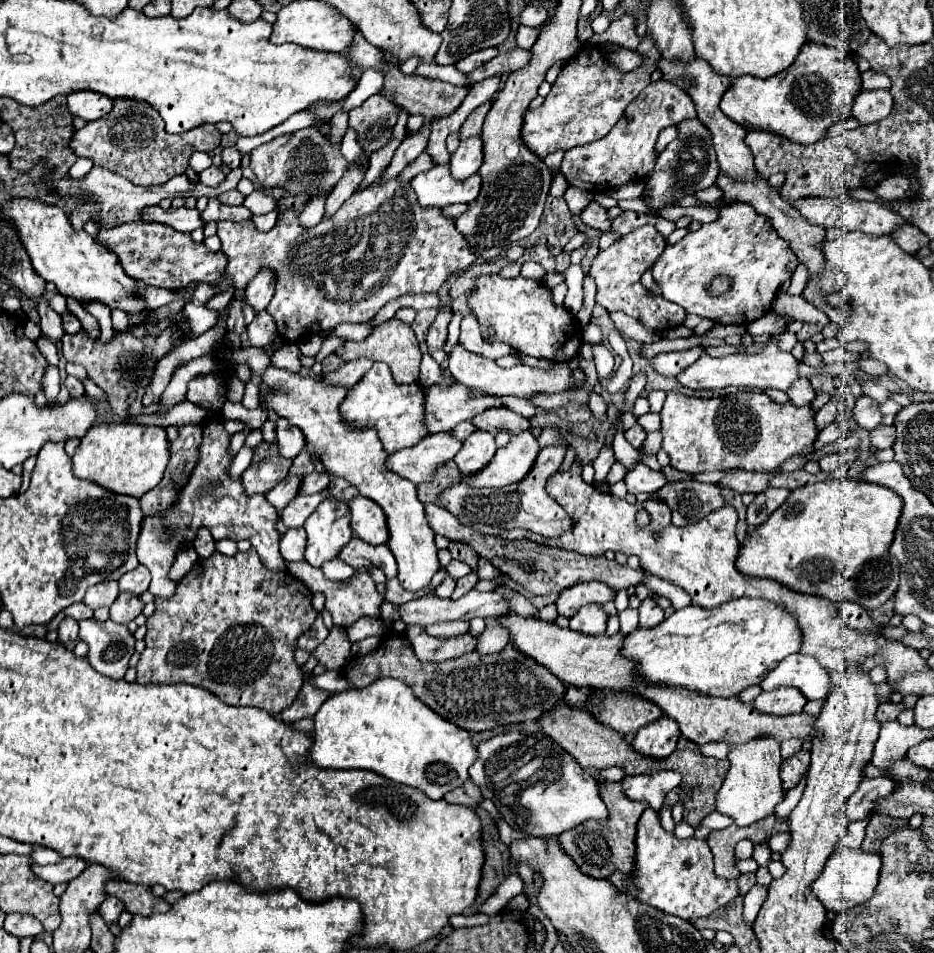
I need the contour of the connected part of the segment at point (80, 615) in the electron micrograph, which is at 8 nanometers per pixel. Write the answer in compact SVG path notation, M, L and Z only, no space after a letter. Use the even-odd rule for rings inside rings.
M74 603L74 605L70 605L70 607L66 607L64 609L64 613L68 615L68 617L74 617L74 619L90 619L92 617L92 609L90 607L86 607L84 603Z

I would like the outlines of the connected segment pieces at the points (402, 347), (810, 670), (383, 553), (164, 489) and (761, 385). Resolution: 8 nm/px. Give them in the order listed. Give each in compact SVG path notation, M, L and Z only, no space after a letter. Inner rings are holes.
M390 319L382 325L378 325L370 333L370 337L366 337L362 343L346 341L336 351L336 355L342 357L344 361L352 361L352 359L358 359L362 355L370 355L368 359L372 359L372 361L384 361L392 367L392 377L394 377L396 383L416 383L418 373L420 373L420 359L422 359L422 353L420 353L420 347L418 347L418 341L416 341L416 335L414 335L412 327L398 321L398 319Z
M794 653L778 663L774 671L762 681L764 691L778 689L782 685L790 685L802 691L806 699L826 699L830 689L830 673L810 655Z
M352 537L352 541L342 549L340 559L352 565L354 569L370 569L378 567L384 571L388 579L396 577L396 559L388 545L368 545L358 537Z
M188 423L188 425L178 427L178 439L170 445L170 461L164 471L164 479L146 495L140 497L144 515L160 513L162 509L170 507L178 499L178 493L182 491L192 469L196 467L200 441L202 441L202 425ZM190 435L194 437L194 445L192 449L184 449L184 441Z
M768 343L760 353L738 353L726 357L702 355L696 363L676 375L678 383L688 389L724 389L724 387L758 387L758 389L780 389L786 391L798 379L798 361L792 353L780 351L776 343Z

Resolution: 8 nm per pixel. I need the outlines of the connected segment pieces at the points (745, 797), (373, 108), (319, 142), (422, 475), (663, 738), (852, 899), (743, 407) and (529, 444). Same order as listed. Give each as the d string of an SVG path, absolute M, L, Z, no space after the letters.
M758 737L748 741L746 745L732 747L730 755L730 771L722 789L716 795L716 809L734 819L738 827L748 827L754 821L760 821L774 813L774 807L784 799L782 779L780 779L780 743L770 737Z
M372 95L370 99L366 99L362 103L362 107L356 107L348 113L348 117L350 117L348 127L358 133L358 141L362 145L362 149L366 153L374 153L374 151L378 151L380 147L384 147L388 143L388 139L392 135L392 127L398 121L398 113L400 113L398 105L394 105L390 99L386 99L384 95Z
M308 127L302 131L294 131L288 135L280 135L250 153L250 167L262 187L286 187L294 195L306 191L308 195L328 193L346 173L346 159L340 153L340 145L332 145L330 139L322 137L316 127Z
M434 433L424 437L418 445L390 455L388 469L414 485L430 483L436 469L452 461L460 447L462 441L458 441L452 433Z
M664 715L662 719L658 719L658 723L648 723L646 727L642 727L642 731L636 733L632 745L642 755L662 759L676 749L678 739L678 725L674 723L674 719Z
M840 849L838 855L830 855L820 877L812 883L812 893L820 899L820 903L824 907L828 907L828 911L838 911L838 913L846 913L848 909L866 903L876 885L878 885L878 877L880 877L880 867L882 867L882 859L878 853L866 853L862 849Z
M740 391L740 393L730 393L730 395L724 395L724 397L716 397L716 399L698 399L698 397L686 397L682 393L668 393L666 397L666 403L664 403L664 409L660 413L662 417L662 435L664 435L664 441L662 441L662 449L668 453L670 457L670 467L678 469L678 471L684 471L684 473L704 473L704 471L728 471L728 469L744 469L744 471L758 471L758 473L776 473L780 471L780 467L784 465L784 461L788 461L790 457L796 457L796 455L812 455L814 453L814 441L818 437L818 427L814 423L814 415L816 411L806 405L806 407L796 407L794 403L776 403L772 401L766 393L758 393L758 391Z
M522 431L514 435L510 443L496 451L492 463L466 481L472 487L504 487L510 483L522 481L530 467L534 467L534 459L538 457L540 445L530 431Z

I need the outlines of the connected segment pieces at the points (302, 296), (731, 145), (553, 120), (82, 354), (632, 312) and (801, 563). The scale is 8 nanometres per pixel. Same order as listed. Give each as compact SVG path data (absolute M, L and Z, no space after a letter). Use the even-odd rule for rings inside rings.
M380 177L360 193L354 193L332 217L324 217L316 227L304 229L298 223L298 211L284 209L278 215L278 221L272 231L262 233L254 227L252 221L218 221L218 237L222 241L222 253L228 257L226 271L214 283L200 283L194 291L194 299L184 307L186 317L190 319L190 329L196 331L196 337L214 327L217 312L206 308L206 302L228 287L234 291L244 289L260 269L272 269L276 275L276 291L270 303L270 317L278 327L278 335L284 341L302 339L312 325L316 323L322 337L326 337L336 325L344 321L370 321L374 315L390 301L404 293L430 293L438 291L440 285L456 271L470 267L476 261L476 255L470 251L466 237L454 227L454 219L446 217L440 207L422 207L416 201L416 195L408 183L402 183L400 177L388 179L386 183Z
M694 57L694 63L666 63L666 59L661 59L657 67L664 73L666 81L674 81L674 79L686 79L688 81L684 91L692 97L692 101L696 105L698 119L712 131L712 141L714 141L714 149L718 153L720 171L732 179L752 181L756 177L756 167L754 167L754 159L752 159L750 149L744 145L746 129L742 125L734 123L732 119L728 119L718 107L722 95L726 93L726 89L730 87L732 81L722 77L722 75L716 75L714 69L710 67L710 63L706 63L704 59L698 59L698 57Z
M642 37L642 47L638 47L636 53L642 57L642 65L634 71L620 71L600 45L580 47L578 53L570 57L562 67L544 103L532 111L526 111L526 121L522 125L524 143L540 159L544 159L558 149L568 151L608 135L616 121L622 117L626 105L634 101L646 85L650 85L650 75L656 69L658 47L654 47L650 39ZM588 51L592 51L592 57Z
M84 329L74 335L64 335L62 339L62 355L70 363L84 365L88 371L88 377L106 393L106 401L110 403L112 411L120 419L130 419L128 413L130 403L128 397L132 391L136 391L136 383L146 387L154 377L154 367L158 363L156 357L146 353L142 339L134 337L130 331L122 331L110 339L110 343L102 343L100 339L92 339Z
M644 225L622 237L618 243L612 243L606 251L600 251L590 267L590 277L594 277L598 287L596 303L608 309L610 313L624 311L626 315L638 319L644 327L652 331L664 333L682 325L682 321L686 319L686 311L672 301L650 295L650 291L640 283L644 271L656 263L664 247L666 247L666 239L652 225Z
M826 479L812 485L802 485L790 493L790 499L782 503L764 525L748 533L746 543L740 549L736 567L750 577L768 577L798 593L810 593L826 597L834 603L854 601L872 611L884 605L898 589L900 563L890 557L890 543L898 527L902 513L902 499L888 487L866 483L860 479Z

